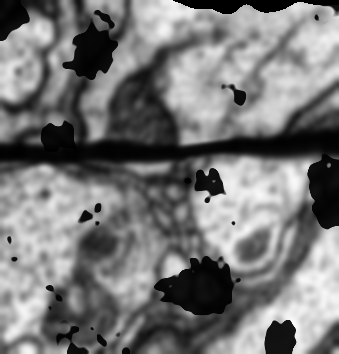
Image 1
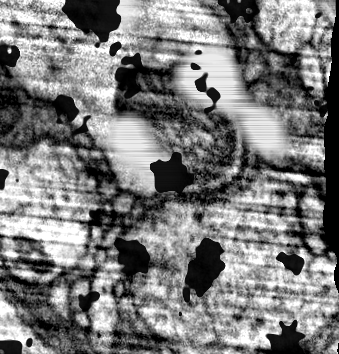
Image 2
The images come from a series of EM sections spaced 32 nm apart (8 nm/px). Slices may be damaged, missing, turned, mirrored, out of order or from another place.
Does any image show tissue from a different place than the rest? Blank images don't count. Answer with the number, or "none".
none

